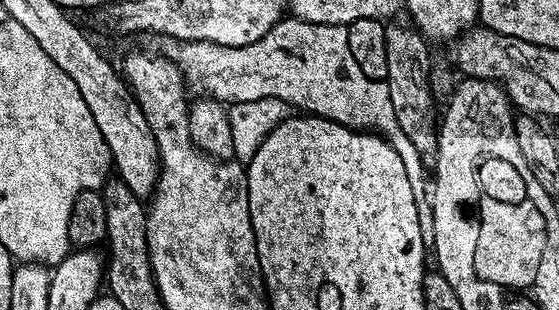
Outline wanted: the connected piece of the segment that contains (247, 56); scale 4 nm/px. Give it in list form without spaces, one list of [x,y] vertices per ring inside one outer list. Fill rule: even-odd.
[[[284,18],[256,42],[248,46],[222,46],[216,42],[192,40],[178,42],[168,55],[182,70],[183,81],[191,93],[201,94],[233,105],[257,99],[282,99],[289,106],[305,110],[315,116],[326,116],[349,128],[373,130],[385,136],[400,154],[408,183],[412,186],[412,198],[416,198],[416,210],[420,230],[426,241],[434,238],[434,201],[432,180],[422,155],[412,146],[408,134],[400,130],[396,122],[396,110],[392,110],[392,98],[385,80],[373,80],[360,70],[352,50],[348,50],[348,34],[341,24],[313,24],[308,20]]]

